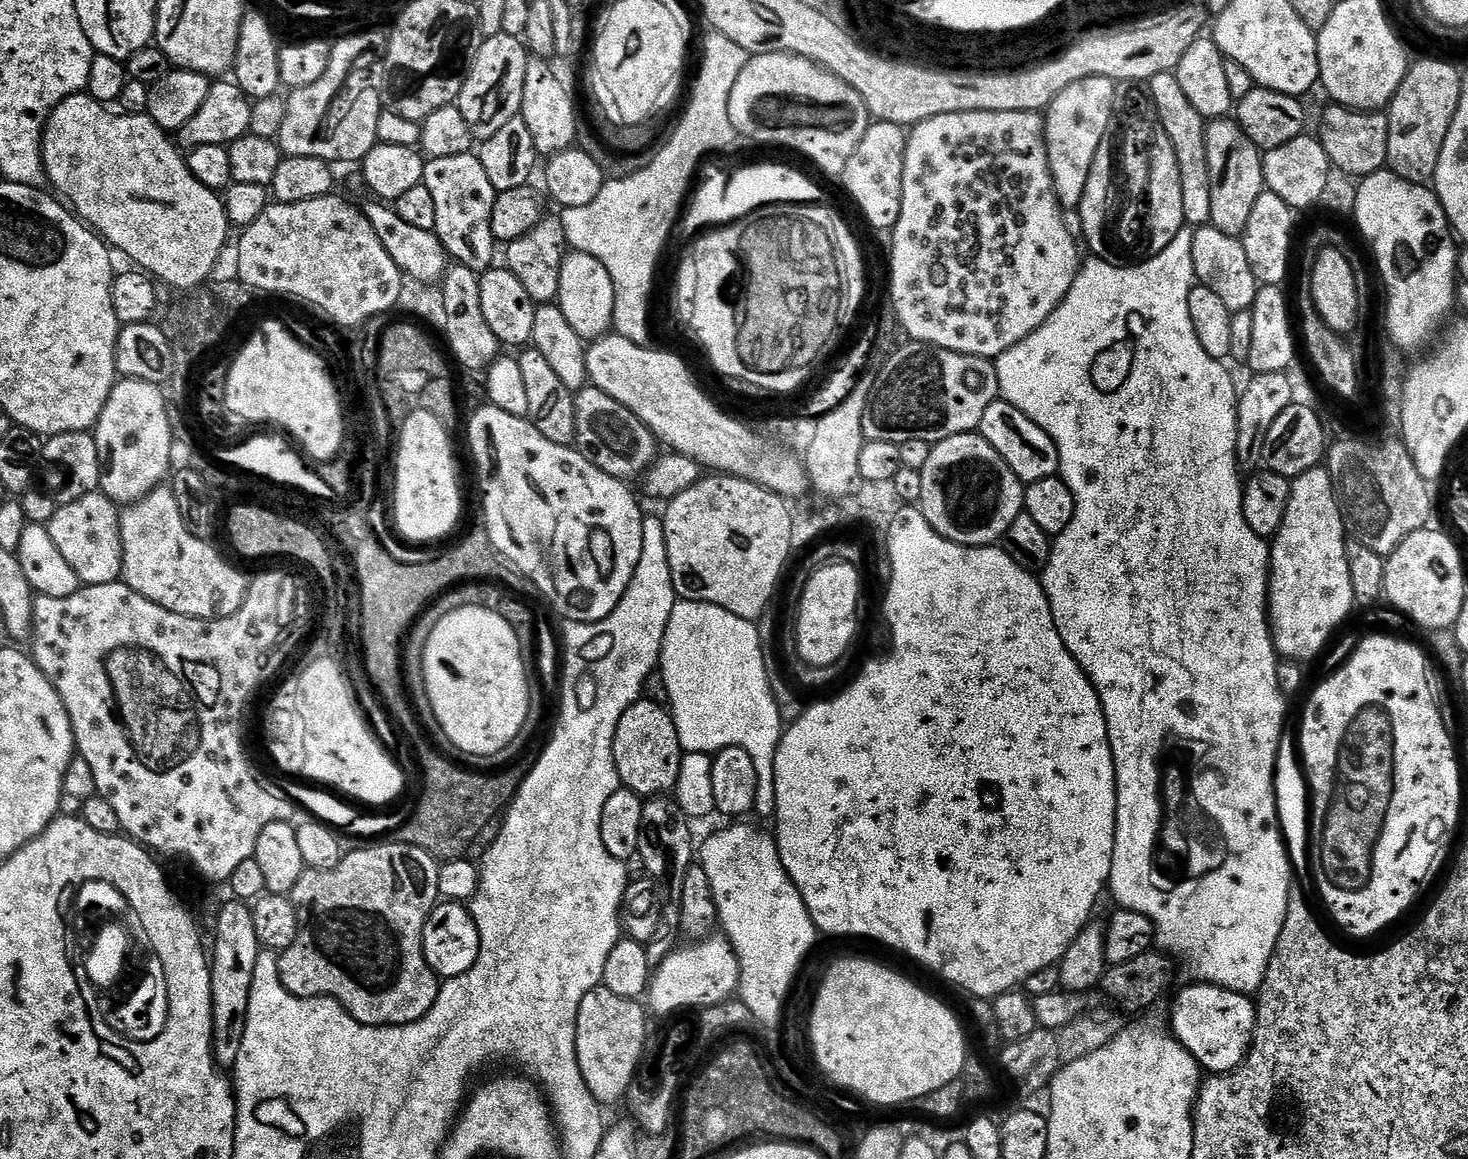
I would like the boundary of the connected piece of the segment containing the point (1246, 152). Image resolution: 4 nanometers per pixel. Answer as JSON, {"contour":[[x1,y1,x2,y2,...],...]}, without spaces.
{"contour":[[1216,118,1208,124,1208,149,1206,150,1208,169,1210,170,1210,198,1216,196,1216,221,1211,227,1220,224,1218,230,1228,228,1228,234,1232,228,1244,228,1250,218,1250,210,1254,202,1258,202,1264,183,1264,158,1261,149,1249,136,1245,136,1243,128,1232,118]]}

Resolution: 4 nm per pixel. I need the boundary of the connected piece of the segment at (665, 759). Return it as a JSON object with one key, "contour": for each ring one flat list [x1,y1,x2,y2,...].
{"contour":[[647,698,631,704,622,714,612,739,614,766,620,775,621,785,644,798,671,793,676,787,680,769,680,739,669,709,661,704,655,704]]}

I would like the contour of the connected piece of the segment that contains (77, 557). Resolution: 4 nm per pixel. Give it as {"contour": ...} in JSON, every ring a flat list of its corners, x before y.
{"contour":[[97,490,69,504,59,505,55,516,47,523,46,527,52,533,54,542,63,550,70,570,74,570,74,574,78,574,81,585,114,583,121,579,124,571,124,555,120,541,120,514,121,509,115,502]]}

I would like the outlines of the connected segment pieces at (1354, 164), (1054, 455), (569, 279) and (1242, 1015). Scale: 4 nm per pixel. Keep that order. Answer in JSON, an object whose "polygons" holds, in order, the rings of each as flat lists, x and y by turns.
{"polygons":[[[1330,104,1323,109,1318,138,1327,152,1329,163,1356,180,1383,171,1388,160,1389,120,1385,113,1347,110]],[[998,398,993,404,986,406,986,414,982,414,978,431,986,438,986,442,990,442,990,446,994,446,994,450,998,450,1009,473,1013,477,1017,476,1018,479,1024,480,1025,485,1059,473,1060,455,1050,434,1046,434,1042,426,1030,422,1030,418,1022,414,1022,410,1018,410,1012,404,1007,404,1003,398]],[[575,250,565,255,562,270,558,274,558,307,562,310,566,322,574,326,581,340,598,340,611,329,608,327,612,324,612,315,618,311,617,291,616,281,610,278,606,266,602,266,598,258]],[[1192,982,1189,988,1184,988,1176,996,1176,1005,1172,1008,1172,1028,1170,1027,1171,1035,1175,1036,1179,1040,1180,1045,1195,1058,1196,1063,1200,1065,1201,1069,1208,1074,1232,1074,1232,1071,1239,1066,1244,1060,1244,1055,1249,1055,1252,1042,1254,1039,1254,1033,1256,1031,1256,1005,1247,995,1230,992,1226,988,1218,988,1215,984,1205,984,1203,982]]]}

